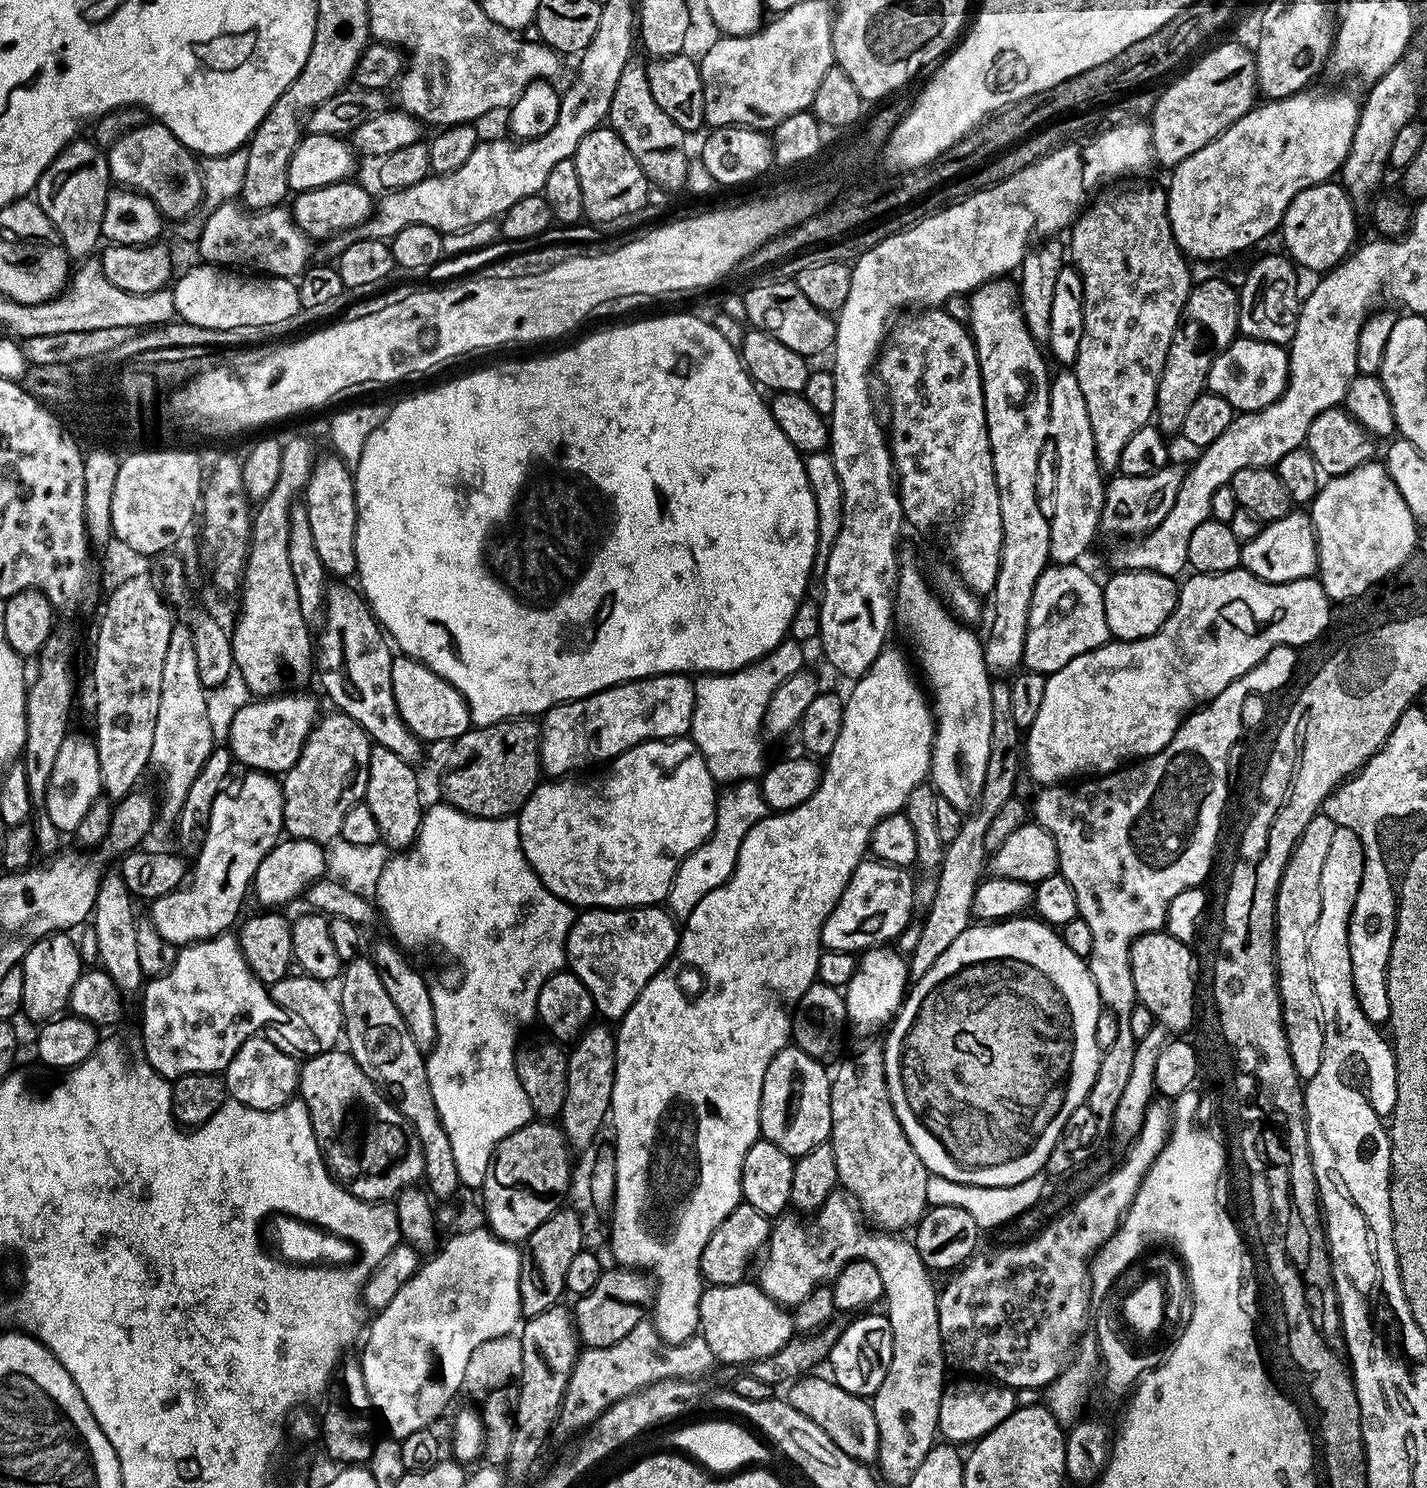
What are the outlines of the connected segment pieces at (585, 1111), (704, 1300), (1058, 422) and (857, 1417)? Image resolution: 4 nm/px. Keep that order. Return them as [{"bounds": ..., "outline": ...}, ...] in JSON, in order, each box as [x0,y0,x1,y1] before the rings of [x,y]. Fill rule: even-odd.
[{"bounds":[558,1022,616,1149],"outline":[[[596,1022],[585,1029],[583,1035],[573,1043],[568,1055],[566,1099],[558,1122],[568,1140],[569,1147],[588,1149],[595,1140],[602,1122],[611,1111],[613,1080],[616,1072],[616,1038],[607,1025]],[[573,1048],[573,1049],[572,1049]]]},{"bounds":[699,1282,794,1365],"outline":[[[741,1282],[730,1286],[718,1286],[717,1284],[705,1287],[700,1295],[700,1327],[699,1335],[704,1337],[706,1346],[716,1356],[717,1361],[723,1364],[749,1365],[753,1360],[766,1358],[784,1346],[794,1336],[793,1313],[785,1305],[771,1300],[764,1291],[760,1289],[759,1283]]]},{"bounds":[1048,370,1106,565],"outline":[[[1060,370],[1057,376],[1055,373],[1048,385],[1048,393],[1048,431],[1054,448],[1056,444],[1056,497],[1050,507],[1050,560],[1053,565],[1075,564],[1101,531],[1106,476],[1100,467],[1090,413],[1086,410],[1086,398],[1082,398],[1082,386],[1078,386],[1075,371]]]},{"bounds":[786,1374,880,1465],"outline":[[[807,1374],[801,1376],[787,1389],[786,1399],[789,1404],[798,1410],[798,1414],[806,1414],[810,1422],[817,1424],[842,1450],[842,1454],[850,1454],[860,1464],[871,1465],[880,1455],[878,1450],[878,1422],[876,1421],[876,1409],[865,1397],[855,1396],[842,1386],[838,1386],[835,1380]]]}]

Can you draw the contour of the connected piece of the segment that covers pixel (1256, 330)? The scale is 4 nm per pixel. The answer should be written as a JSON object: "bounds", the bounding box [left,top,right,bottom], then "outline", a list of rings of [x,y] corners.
{"bounds":[1239,255,1302,346],"outline":[[[1287,255],[1264,256],[1252,264],[1244,276],[1244,285],[1239,285],[1240,326],[1239,331],[1249,340],[1261,340],[1281,346],[1291,345],[1302,303],[1302,291],[1296,281],[1298,268]]]}

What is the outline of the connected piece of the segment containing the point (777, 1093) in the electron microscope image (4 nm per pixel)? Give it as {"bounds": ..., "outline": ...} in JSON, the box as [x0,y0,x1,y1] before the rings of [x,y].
{"bounds":[760,1046,832,1157],"outline":[[[795,1046],[782,1049],[766,1066],[766,1074],[762,1078],[762,1098],[760,1099],[760,1135],[763,1139],[774,1142],[778,1150],[790,1157],[798,1157],[814,1150],[814,1146],[829,1143],[832,1134],[832,1111],[830,1110],[830,1090],[832,1081],[823,1063],[810,1054],[806,1054]]]}

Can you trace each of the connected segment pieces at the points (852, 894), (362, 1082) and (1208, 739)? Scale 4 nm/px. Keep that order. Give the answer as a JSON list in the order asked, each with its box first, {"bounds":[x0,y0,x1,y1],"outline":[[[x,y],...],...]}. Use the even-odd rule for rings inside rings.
[{"bounds":[820,858,913,954],"outline":[[[865,858],[860,861],[860,865],[854,870],[846,890],[842,890],[842,898],[834,906],[834,910],[826,918],[826,922],[820,931],[820,943],[824,948],[830,950],[846,950],[863,954],[870,948],[879,948],[895,941],[897,936],[901,936],[908,924],[913,923],[912,915],[912,891],[913,873],[899,868],[893,864],[884,864],[875,858]]]},{"bounds":[298,1050,424,1202],"outline":[[[344,1050],[324,1052],[321,1056],[307,1057],[299,1069],[298,1096],[308,1107],[320,1152],[328,1171],[338,1178],[350,1195],[359,1200],[388,1202],[402,1190],[423,1181],[424,1159],[420,1139],[412,1128],[406,1127],[400,1113],[372,1080],[362,1074],[352,1055]],[[355,1104],[361,1104],[368,1111],[368,1140],[344,1140],[348,1119],[352,1116],[351,1108]]]},{"bounds":[1034,644,1297,1022],"outline":[[[1290,644],[1274,646],[1274,650],[1270,650],[1270,654],[1266,654],[1266,658],[1262,658],[1262,662],[1258,662],[1258,666],[1254,666],[1249,672],[1242,674],[1234,682],[1230,682],[1230,686],[1226,686],[1226,690],[1222,690],[1222,694],[1215,696],[1213,700],[1208,701],[1199,710],[1193,711],[1180,725],[1180,729],[1176,731],[1172,741],[1158,754],[1141,759],[1139,762],[1129,763],[1114,772],[1105,772],[1095,778],[1085,779],[1083,782],[1049,784],[1041,787],[1036,793],[1034,797],[1035,823],[1041,824],[1054,838],[1058,858],[1060,859],[1059,875],[1064,876],[1066,882],[1070,882],[1070,886],[1074,886],[1074,898],[1078,898],[1078,910],[1080,911],[1079,919],[1084,920],[1086,926],[1090,926],[1091,932],[1094,933],[1094,950],[1090,950],[1090,954],[1086,957],[1086,963],[1096,983],[1101,1005],[1122,1022],[1130,1020],[1132,1011],[1138,1003],[1136,991],[1134,990],[1132,967],[1130,966],[1132,944],[1148,932],[1161,931],[1165,927],[1168,918],[1168,907],[1174,897],[1182,894],[1182,890],[1203,885],[1205,883],[1203,880],[1207,878],[1208,871],[1212,868],[1212,855],[1216,852],[1216,839],[1222,836],[1222,830],[1216,826],[1216,819],[1225,815],[1220,811],[1220,801],[1223,798],[1228,798],[1230,787],[1230,781],[1228,781],[1228,755],[1231,754],[1236,739],[1242,736],[1242,728],[1240,732],[1240,715],[1244,712],[1244,703],[1247,702],[1248,696],[1254,695],[1255,692],[1279,693],[1293,683],[1297,672],[1297,649]]]}]

